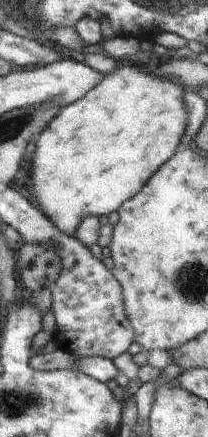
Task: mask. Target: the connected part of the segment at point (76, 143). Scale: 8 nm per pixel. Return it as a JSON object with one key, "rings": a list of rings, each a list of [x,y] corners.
{"rings":[[[125,64],[113,69],[81,100],[58,110],[49,127],[36,139],[25,182],[41,210],[61,232],[75,236],[81,220],[87,216],[99,218],[117,212],[121,204],[133,198],[176,154],[187,126],[187,110],[181,98],[184,91],[182,86],[159,78],[149,70]]]}

